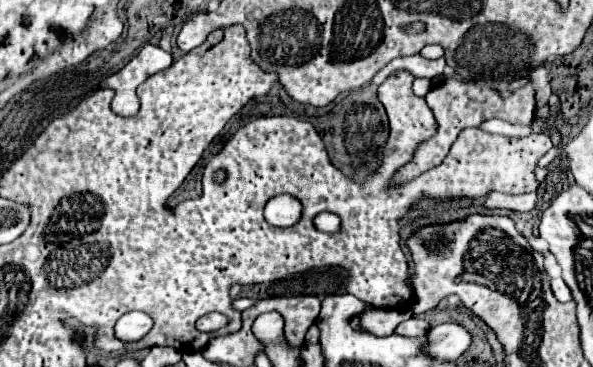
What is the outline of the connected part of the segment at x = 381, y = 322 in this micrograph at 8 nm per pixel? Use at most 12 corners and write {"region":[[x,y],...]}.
{"region":[[369,308],[361,318],[367,334],[393,334],[397,324],[411,316],[397,312]]}

